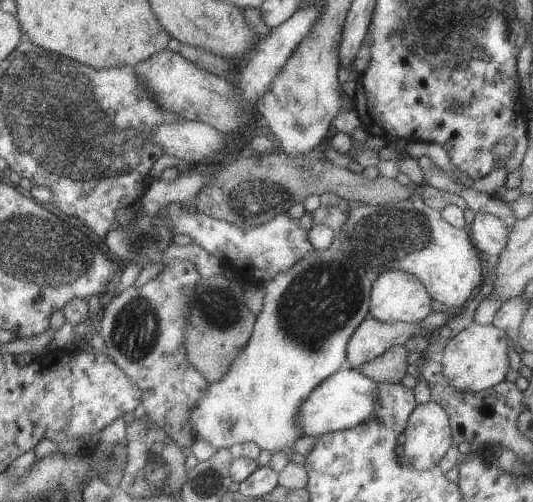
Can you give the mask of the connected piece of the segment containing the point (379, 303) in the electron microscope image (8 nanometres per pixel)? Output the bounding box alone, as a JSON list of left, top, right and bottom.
[372,270,435,323]

